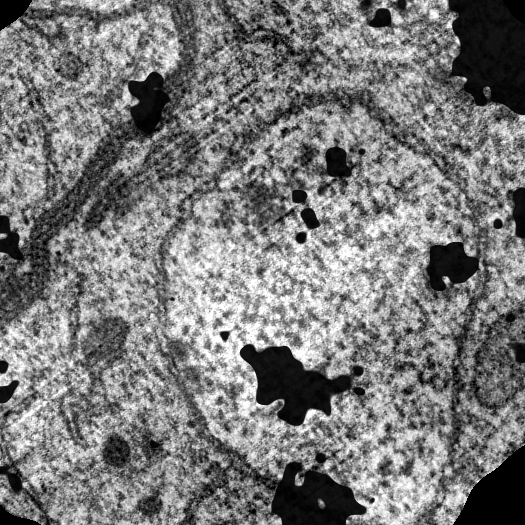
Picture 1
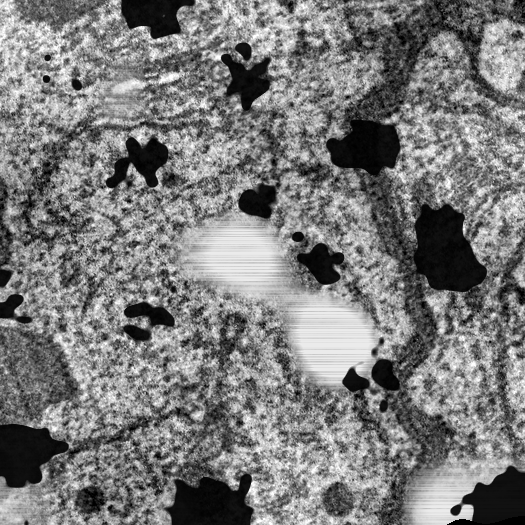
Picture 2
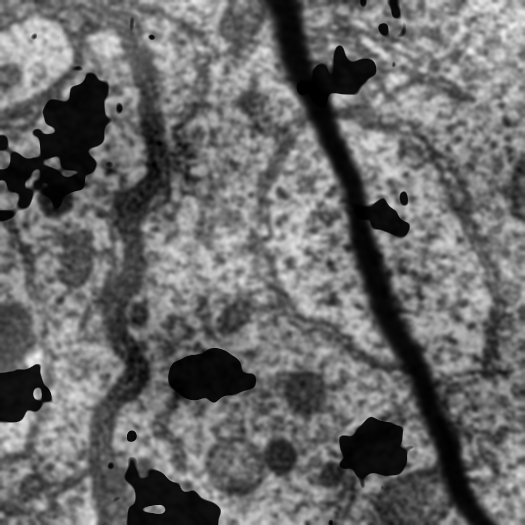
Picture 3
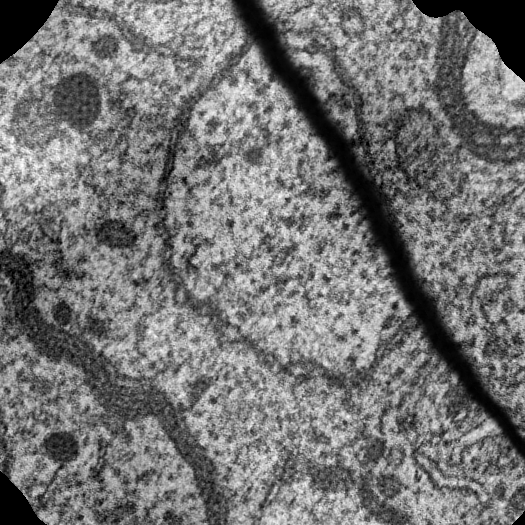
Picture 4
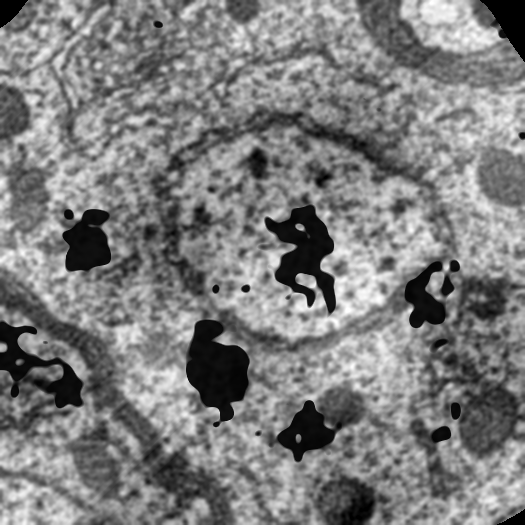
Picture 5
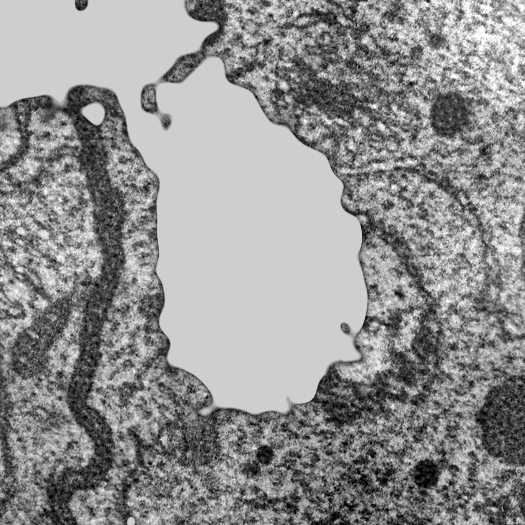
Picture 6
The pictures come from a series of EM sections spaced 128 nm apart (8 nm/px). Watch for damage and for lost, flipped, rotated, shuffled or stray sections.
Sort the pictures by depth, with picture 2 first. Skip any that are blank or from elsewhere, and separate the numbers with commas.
2, 6, 5, 3, 4, 1

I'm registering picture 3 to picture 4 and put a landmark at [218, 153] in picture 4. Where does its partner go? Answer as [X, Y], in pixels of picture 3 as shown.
[365, 317]

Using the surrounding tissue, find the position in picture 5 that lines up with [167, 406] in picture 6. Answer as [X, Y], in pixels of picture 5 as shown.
[238, 417]

